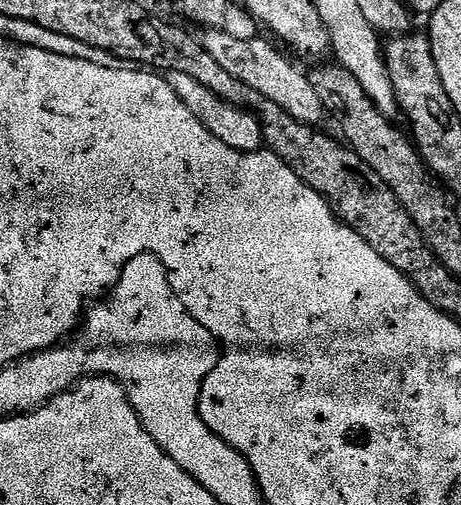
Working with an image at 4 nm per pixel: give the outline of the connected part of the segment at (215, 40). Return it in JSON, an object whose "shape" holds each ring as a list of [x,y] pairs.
{"shape":[[[226,29],[219,31],[209,31],[206,35],[202,34],[200,40],[207,53],[215,57],[215,62],[219,64],[219,69],[227,69],[231,77],[236,77],[243,81],[255,93],[263,93],[267,101],[275,101],[279,109],[291,113],[295,121],[317,125],[320,119],[326,118],[323,109],[323,101],[319,101],[319,93],[315,93],[315,85],[308,74],[304,75],[291,60],[284,50],[276,51],[268,38],[256,37],[249,40],[239,40],[233,37]]]}

